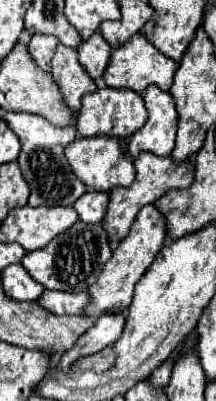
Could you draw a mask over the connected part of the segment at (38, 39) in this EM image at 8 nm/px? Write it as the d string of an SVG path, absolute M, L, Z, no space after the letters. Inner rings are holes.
M32 35L30 43L28 43L30 55L44 71L50 71L50 59L58 45L60 45L60 41L54 37L48 37L48 35Z

